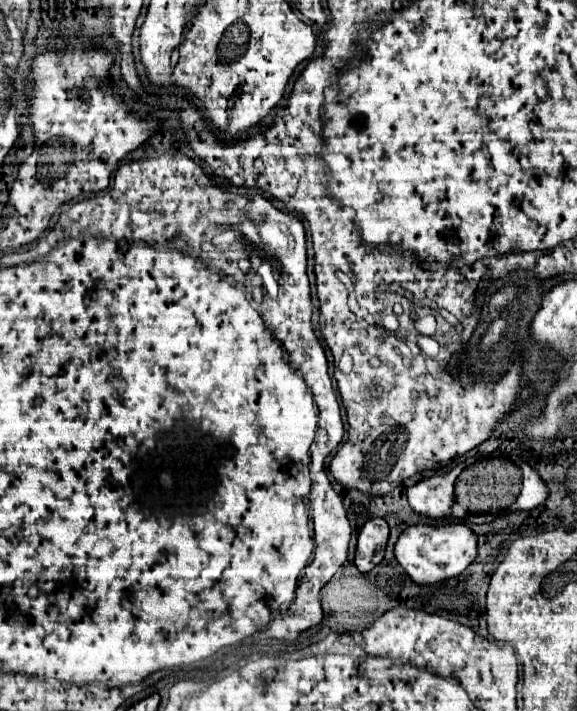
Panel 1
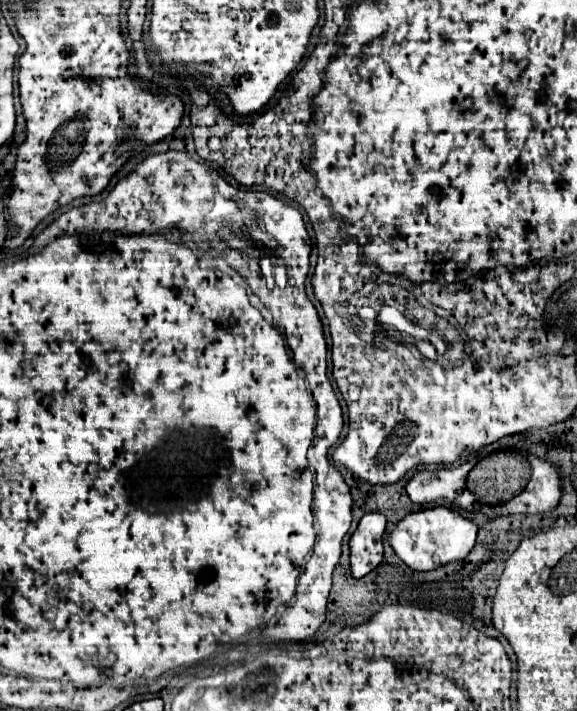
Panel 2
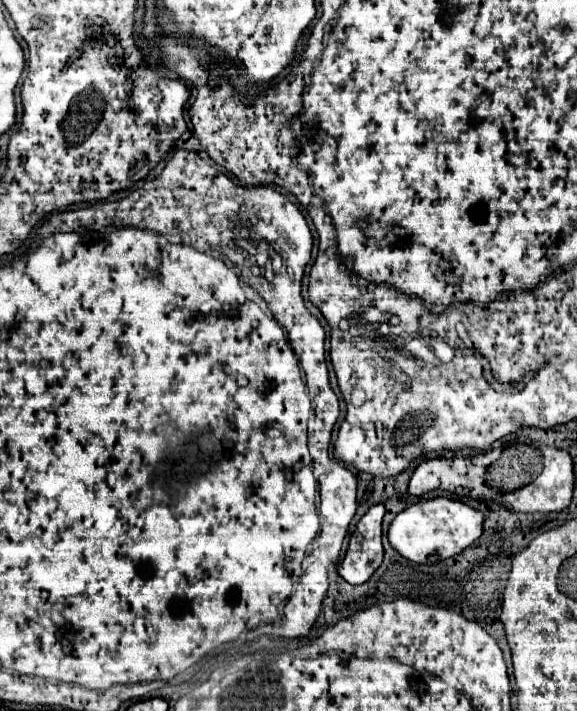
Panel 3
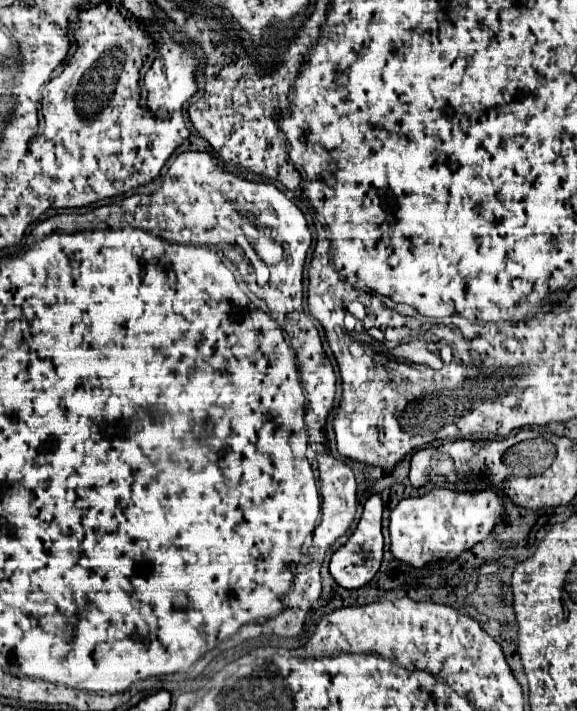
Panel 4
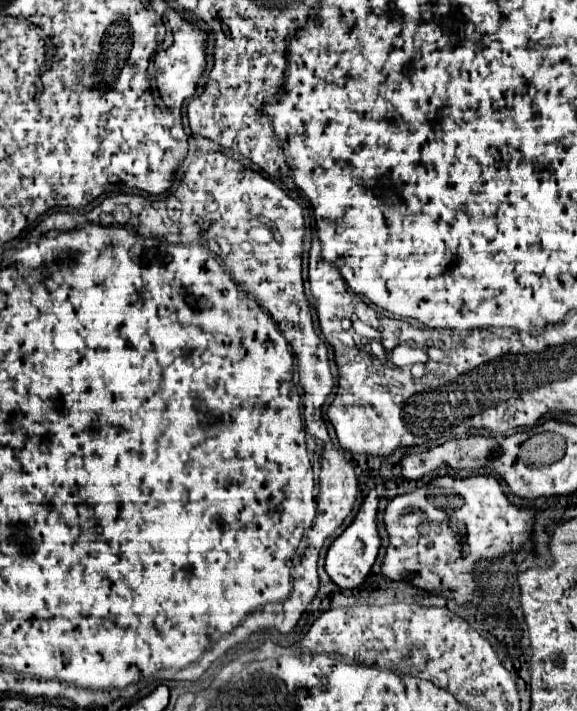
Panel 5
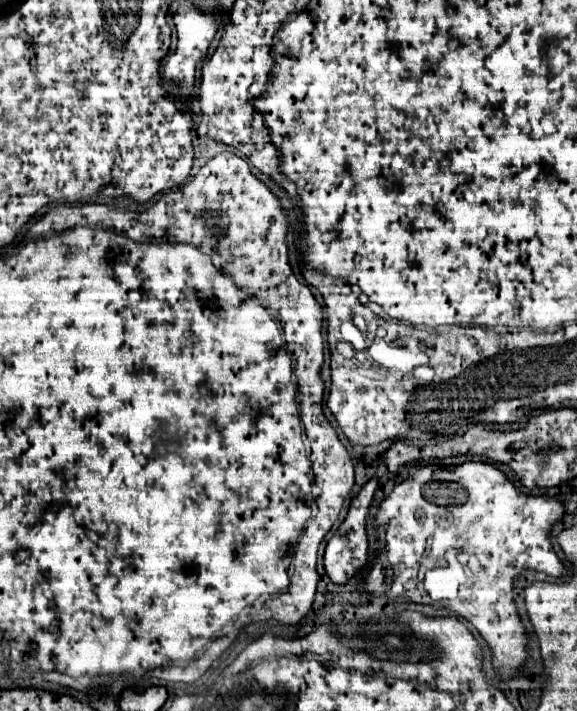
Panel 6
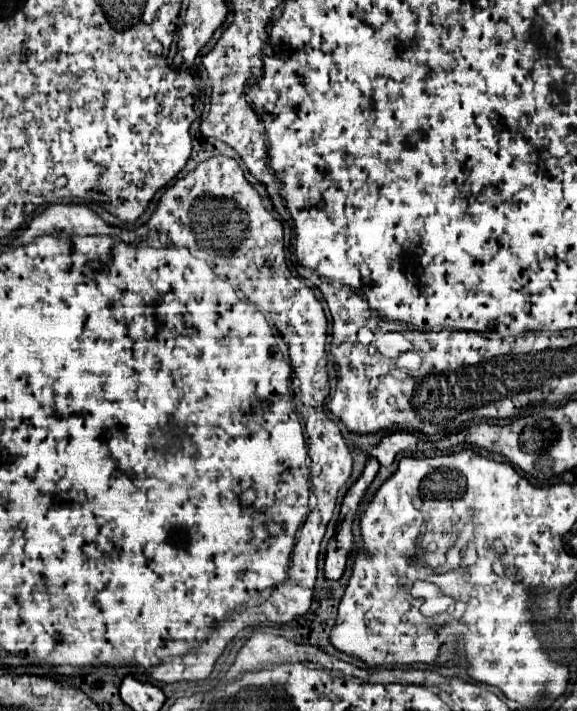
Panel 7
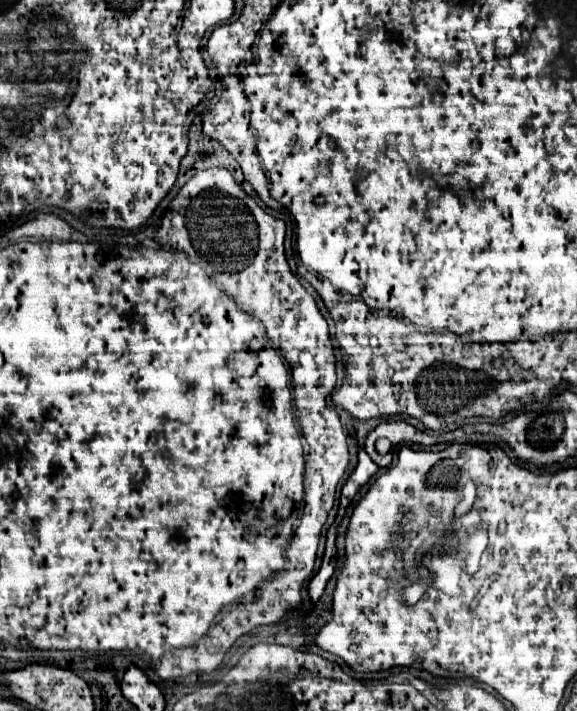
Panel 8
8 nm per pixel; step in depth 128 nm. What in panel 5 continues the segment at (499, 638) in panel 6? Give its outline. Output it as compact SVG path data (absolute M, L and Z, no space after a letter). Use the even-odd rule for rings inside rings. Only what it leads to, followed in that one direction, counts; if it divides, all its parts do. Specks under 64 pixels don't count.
M442 476L442 478L436 478L432 480L430 484L410 492L410 494L400 494L396 496L388 506L386 506L386 512L384 512L384 524L386 524L386 530L388 530L388 536L390 536L390 544L388 544L388 550L386 550L386 558L384 558L384 566L382 566L382 572L384 576L392 578L392 580L410 580L414 584L418 584L418 588L426 588L426 590L432 590L432 588L442 588L440 593L447 597L447 593L444 591L450 591L450 598L453 598L458 604L474 604L479 605L480 586L476 581L474 575L470 576L472 572L472 566L482 560L482 558L500 558L502 554L510 552L510 550L520 550L522 546L526 546L530 550L530 530L532 530L532 522L534 522L534 512L530 510L522 510L522 508L516 508L504 494L504 490L500 488L498 480L494 476L468 476L468 478L450 478L450 476Z

